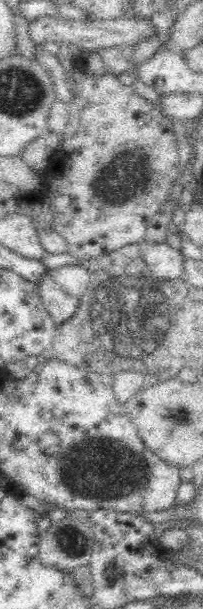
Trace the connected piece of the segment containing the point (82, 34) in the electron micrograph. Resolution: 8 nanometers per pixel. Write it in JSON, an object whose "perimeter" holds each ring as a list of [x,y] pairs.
{"perimeter":[[[124,17],[114,20],[96,19],[83,21],[70,19],[42,21],[42,19],[36,19],[28,25],[28,32],[30,39],[39,47],[47,41],[53,41],[59,45],[62,45],[62,43],[76,45],[80,51],[99,51],[101,48],[114,47],[122,44],[133,46],[138,41],[148,40],[156,36],[152,22],[148,22],[148,20],[126,20]]]}

